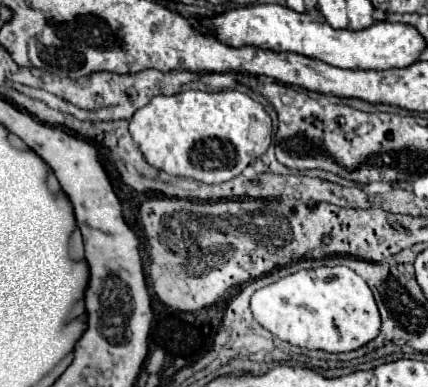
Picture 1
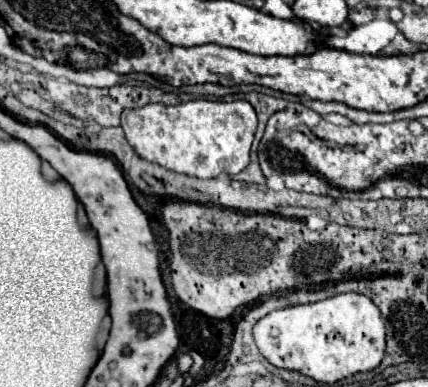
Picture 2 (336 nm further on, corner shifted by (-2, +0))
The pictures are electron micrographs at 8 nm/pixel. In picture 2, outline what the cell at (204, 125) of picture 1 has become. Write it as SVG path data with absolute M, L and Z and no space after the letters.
M192 100L178 106L148 104L122 112L122 130L136 154L148 162L178 174L196 178L216 178L218 174L238 174L250 162L250 146L256 132L256 112L246 100L210 102Z

